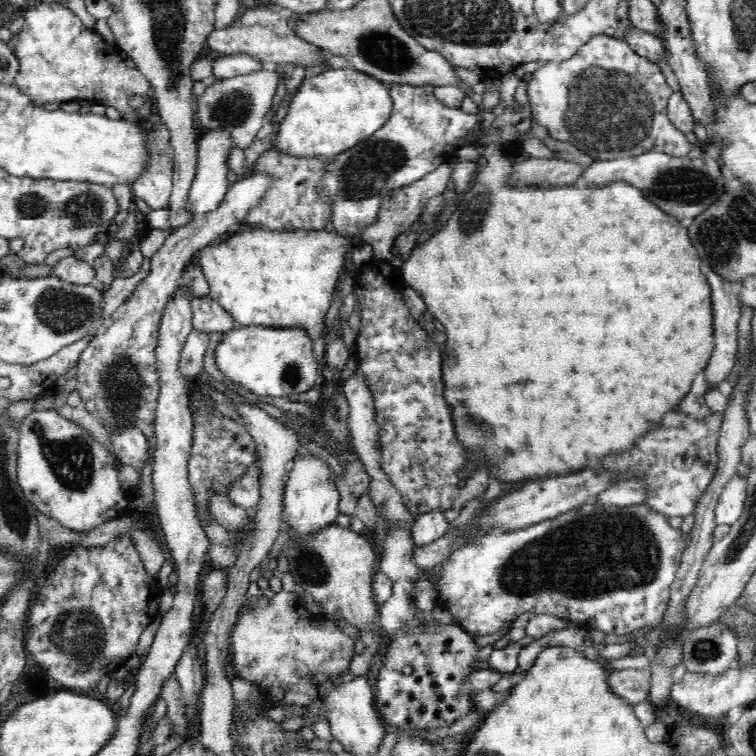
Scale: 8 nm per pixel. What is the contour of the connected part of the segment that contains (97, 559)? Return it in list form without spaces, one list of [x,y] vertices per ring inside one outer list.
[[[130,536],[114,538],[100,548],[76,548],[68,558],[58,562],[44,588],[38,592],[34,606],[30,608],[28,628],[24,630],[28,654],[34,656],[34,660],[44,666],[44,674],[56,680],[64,690],[88,694],[104,676],[112,676],[112,672],[126,666],[126,662],[136,654],[142,632],[160,616],[160,602],[160,580],[148,574],[144,560]]]

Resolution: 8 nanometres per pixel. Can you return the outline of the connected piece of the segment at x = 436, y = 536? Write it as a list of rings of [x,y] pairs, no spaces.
[[[440,508],[420,514],[416,518],[416,524],[412,526],[412,540],[416,542],[416,546],[428,546],[430,542],[440,540],[442,536],[446,536],[450,532],[448,522],[450,520],[446,518],[444,510],[440,510]]]

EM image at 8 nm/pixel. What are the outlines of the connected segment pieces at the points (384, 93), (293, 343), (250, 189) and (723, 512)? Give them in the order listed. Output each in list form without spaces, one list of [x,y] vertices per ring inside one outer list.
[[[354,66],[328,70],[302,82],[298,94],[290,102],[284,122],[278,126],[274,150],[290,158],[328,156],[332,160],[360,142],[370,140],[390,122],[390,114],[390,88],[382,86],[382,82],[358,72]]]
[[[248,326],[248,328],[232,328],[224,332],[220,344],[216,346],[214,352],[216,366],[218,370],[238,386],[250,390],[252,394],[258,396],[274,396],[274,398],[286,398],[288,394],[302,394],[312,388],[320,388],[322,380],[318,378],[318,370],[324,366],[316,360],[314,356],[314,346],[310,338],[306,336],[304,330],[292,328],[292,330],[278,330],[278,328],[268,328],[268,326]]]
[[[248,178],[246,182],[234,184],[234,188],[222,200],[222,206],[206,216],[198,216],[194,222],[170,234],[164,246],[152,256],[152,272],[142,280],[136,292],[126,298],[126,302],[108,318],[90,338],[86,350],[80,354],[76,390],[82,398],[82,404],[88,414],[100,420],[100,424],[110,432],[118,434],[130,428],[142,428],[144,424],[156,422],[158,410],[158,366],[156,366],[156,348],[160,338],[162,310],[174,294],[180,278],[184,276],[188,262],[198,256],[212,240],[222,236],[228,226],[240,222],[244,214],[258,204],[262,192],[268,190],[268,178]]]
[[[738,474],[726,484],[722,496],[718,498],[716,508],[718,526],[734,526],[746,510],[746,498],[748,498],[748,480],[744,480]]]

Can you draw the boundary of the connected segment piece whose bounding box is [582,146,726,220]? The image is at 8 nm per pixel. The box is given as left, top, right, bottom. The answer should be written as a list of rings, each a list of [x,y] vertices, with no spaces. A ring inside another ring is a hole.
[[[692,146],[690,154],[678,158],[662,152],[648,152],[636,158],[620,158],[620,160],[606,160],[596,162],[584,172],[582,184],[586,186],[604,186],[606,182],[624,180],[626,184],[640,188],[650,202],[662,206],[666,214],[676,218],[698,218],[706,212],[714,202],[718,202],[726,194],[726,180],[722,176],[720,160],[706,154],[704,146]],[[604,182],[604,184],[602,184]]]

